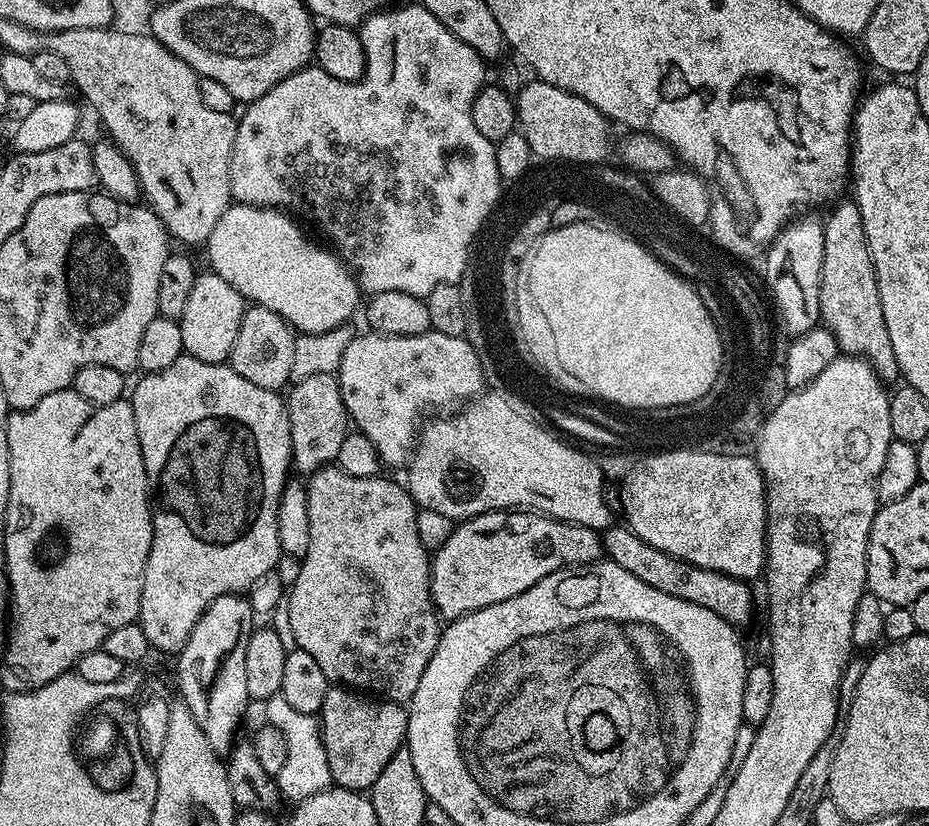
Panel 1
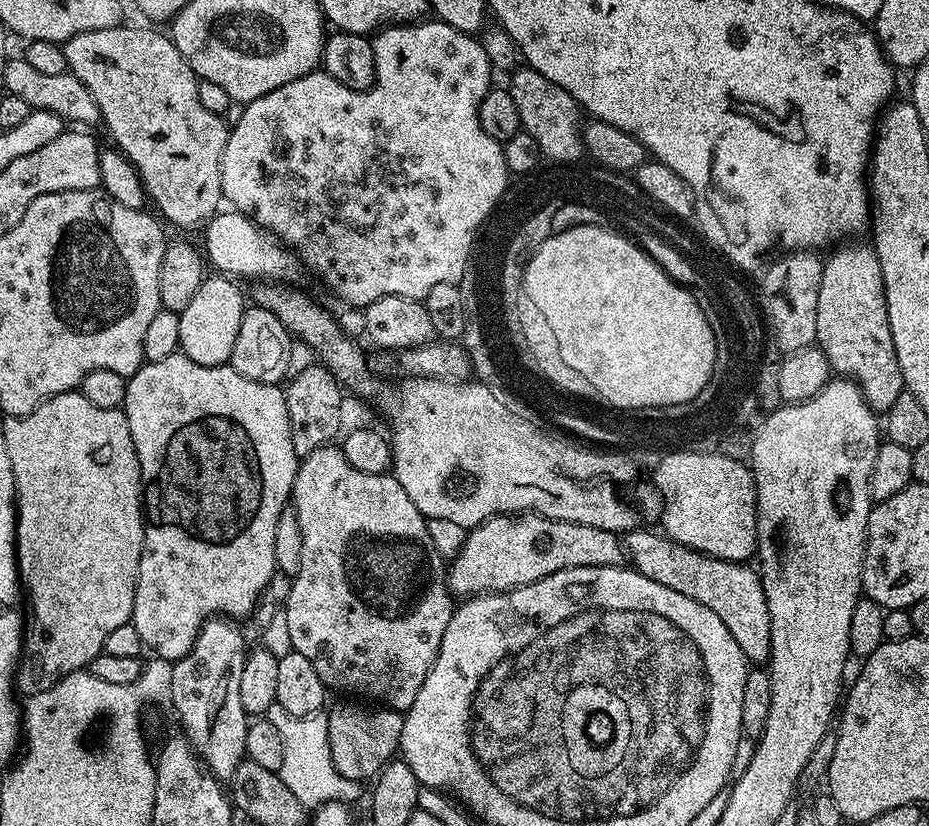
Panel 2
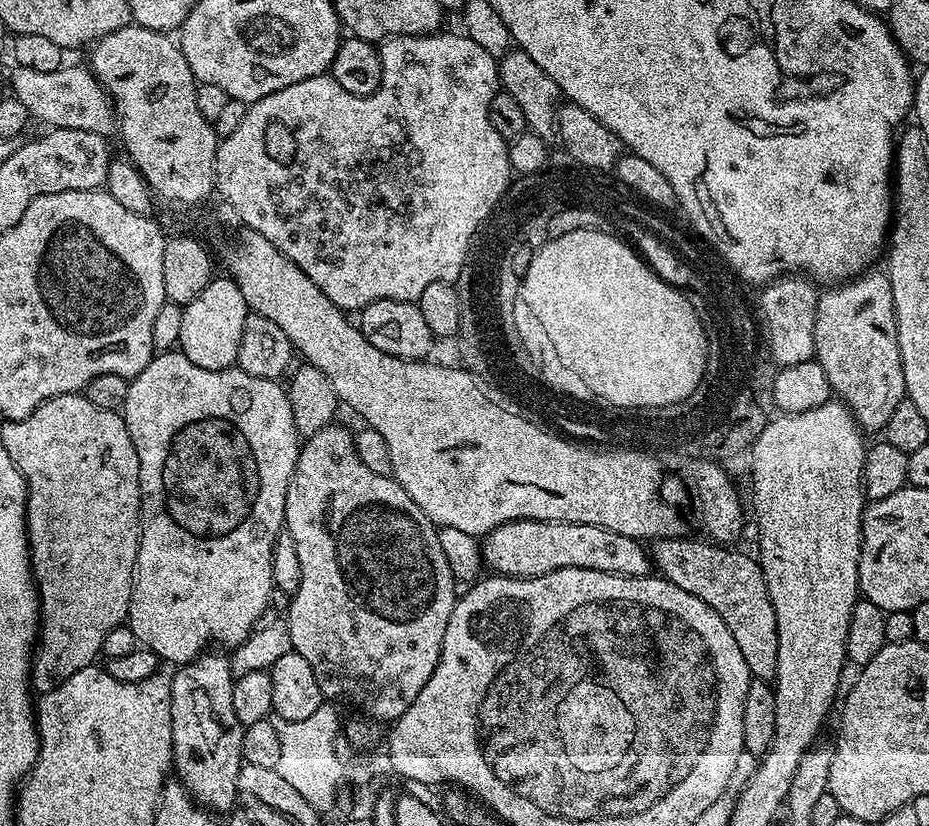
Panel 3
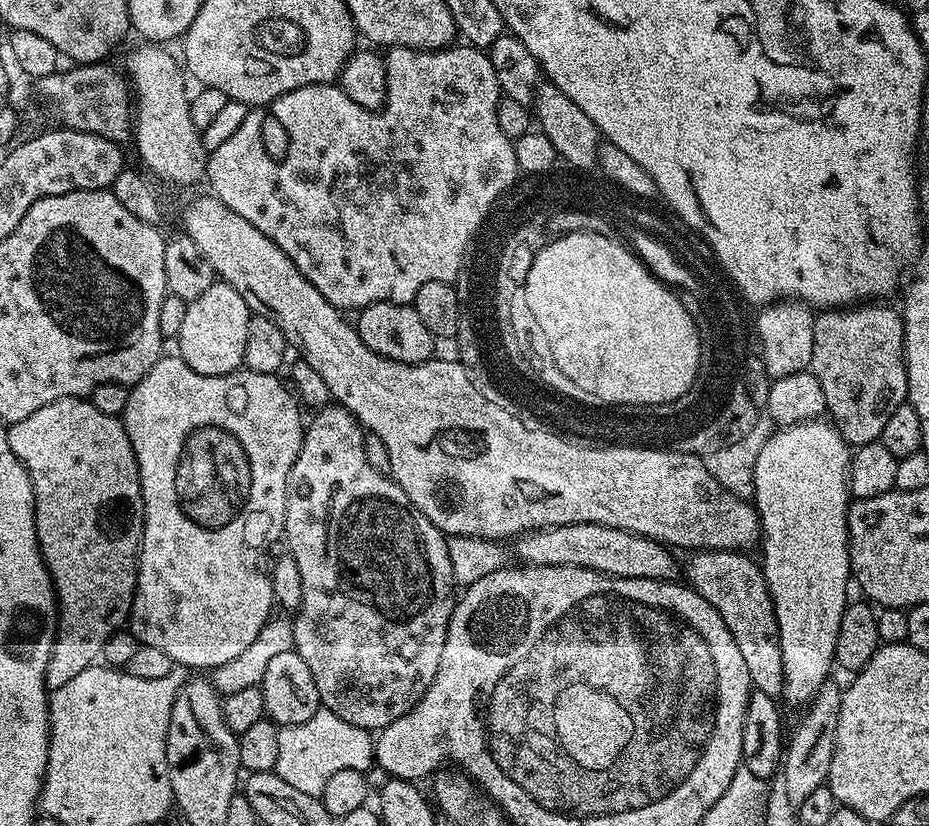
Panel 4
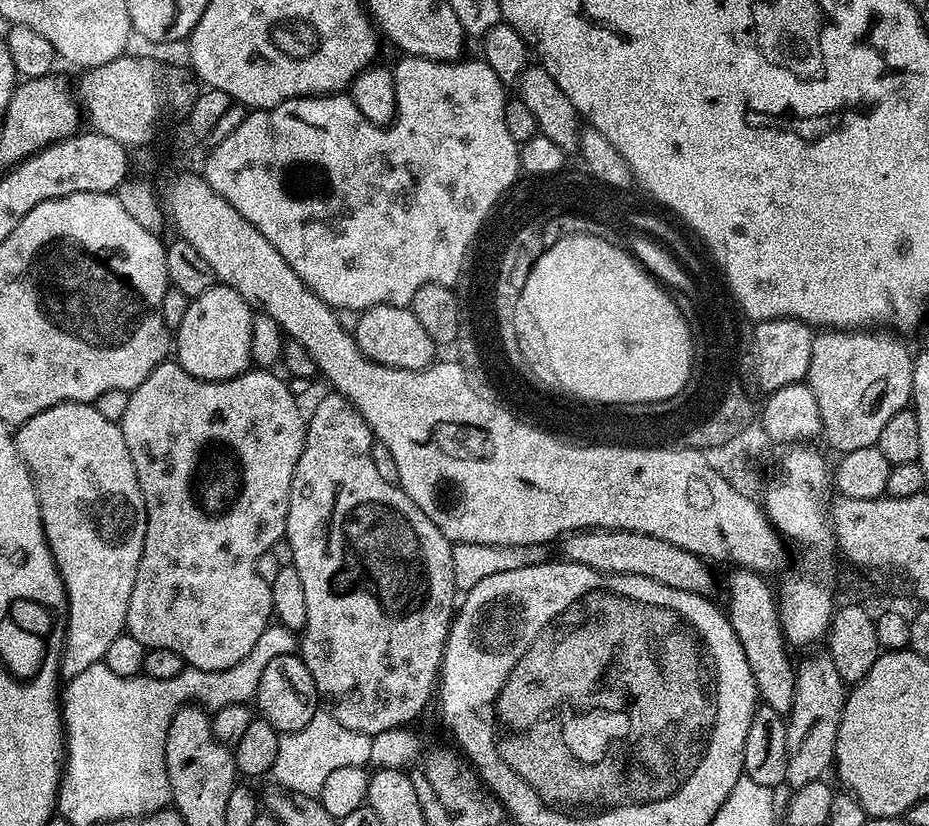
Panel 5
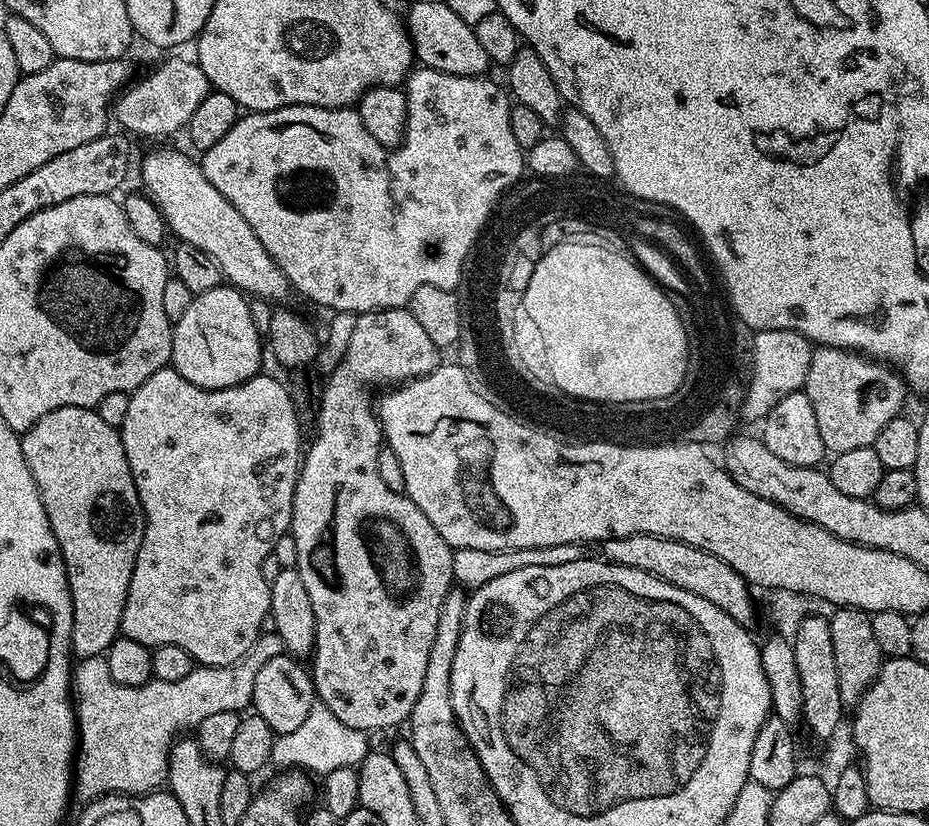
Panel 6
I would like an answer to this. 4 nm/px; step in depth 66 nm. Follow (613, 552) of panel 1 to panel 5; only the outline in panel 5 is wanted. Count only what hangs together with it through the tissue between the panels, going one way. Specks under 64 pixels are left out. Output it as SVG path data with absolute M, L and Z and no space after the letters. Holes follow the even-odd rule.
M733 567L728 576L728 608L726 615L732 624L734 634L738 634L738 642L742 642L742 650L746 654L746 662L750 662L750 670L754 674L754 682L759 699L774 710L785 714L791 712L794 702L794 682L796 669L794 659L788 651L790 645L784 639L784 628L780 625L778 596L767 584L765 577L759 572L751 572L749 568Z

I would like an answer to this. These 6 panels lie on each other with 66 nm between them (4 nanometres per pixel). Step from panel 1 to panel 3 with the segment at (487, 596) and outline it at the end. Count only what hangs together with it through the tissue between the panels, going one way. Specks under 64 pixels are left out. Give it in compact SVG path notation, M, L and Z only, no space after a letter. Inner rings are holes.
M546 520L506 522L483 537L482 551L485 565L493 573L502 576L541 576L563 568L598 570L615 576L646 576L654 568L649 549L636 537L614 534L614 530L606 530L602 526L590 526L589 524L558 524Z

